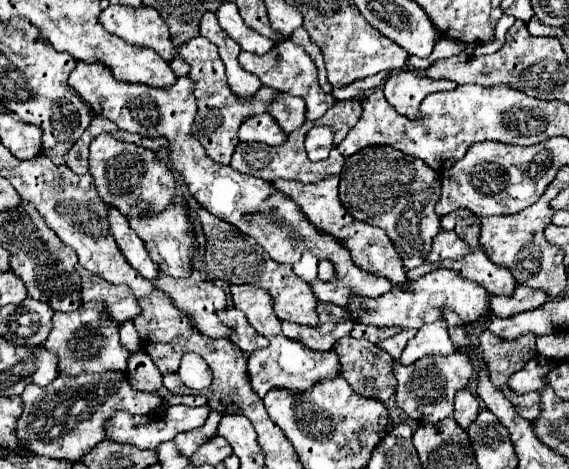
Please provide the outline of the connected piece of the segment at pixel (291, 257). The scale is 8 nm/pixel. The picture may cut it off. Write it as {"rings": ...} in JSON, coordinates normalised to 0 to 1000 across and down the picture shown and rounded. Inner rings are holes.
{"rings":[[[134,130],[134,143],[123,151],[123,164],[120,164],[120,181],[130,186],[141,207],[162,228],[162,237],[172,245],[172,249],[183,249],[183,254],[193,254],[200,258],[211,275],[225,279],[225,284],[246,284],[246,288],[257,288],[264,296],[278,296],[278,292],[288,292],[295,301],[295,343],[302,348],[302,360],[316,369],[316,377],[323,382],[323,390],[330,394],[334,412],[341,416],[341,424],[362,446],[369,450],[373,458],[415,480],[429,501],[443,505],[453,514],[457,527],[464,527],[464,535],[485,557],[485,561],[524,561],[531,539],[534,535],[545,535],[555,552],[576,552],[587,569],[591,569],[591,582],[594,582],[594,603],[601,599],[601,646],[594,650],[605,650],[612,642],[612,629],[615,625],[629,625],[629,629],[647,629],[647,633],[661,633],[661,629],[675,629],[685,620],[685,599],[675,595],[671,586],[661,586],[650,578],[640,578],[633,574],[622,557],[619,557],[619,544],[612,531],[605,531],[605,522],[598,514],[591,514],[580,497],[569,497],[562,488],[555,488],[531,454],[531,446],[496,407],[489,407],[478,390],[471,386],[460,386],[453,377],[443,377],[443,373],[429,373],[422,365],[411,365],[404,352],[394,352],[394,356],[383,356],[383,348],[376,348],[362,322],[351,313],[351,305],[334,288],[334,275],[337,275],[337,262],[341,262],[341,245],[344,245],[344,211],[337,203],[337,173],[330,164],[313,164],[309,177],[302,186],[264,186],[264,181],[250,181],[250,177],[225,177],[225,173],[211,173],[200,164],[197,147],[186,143],[183,134],[169,130],[169,134],[151,134],[151,130]]]}

